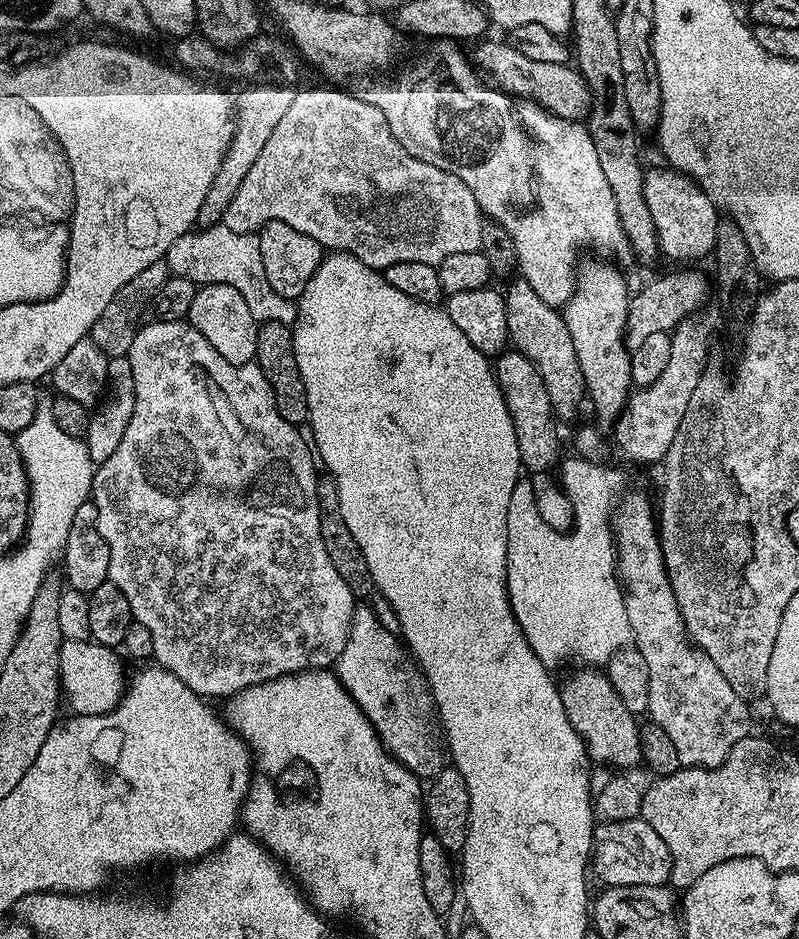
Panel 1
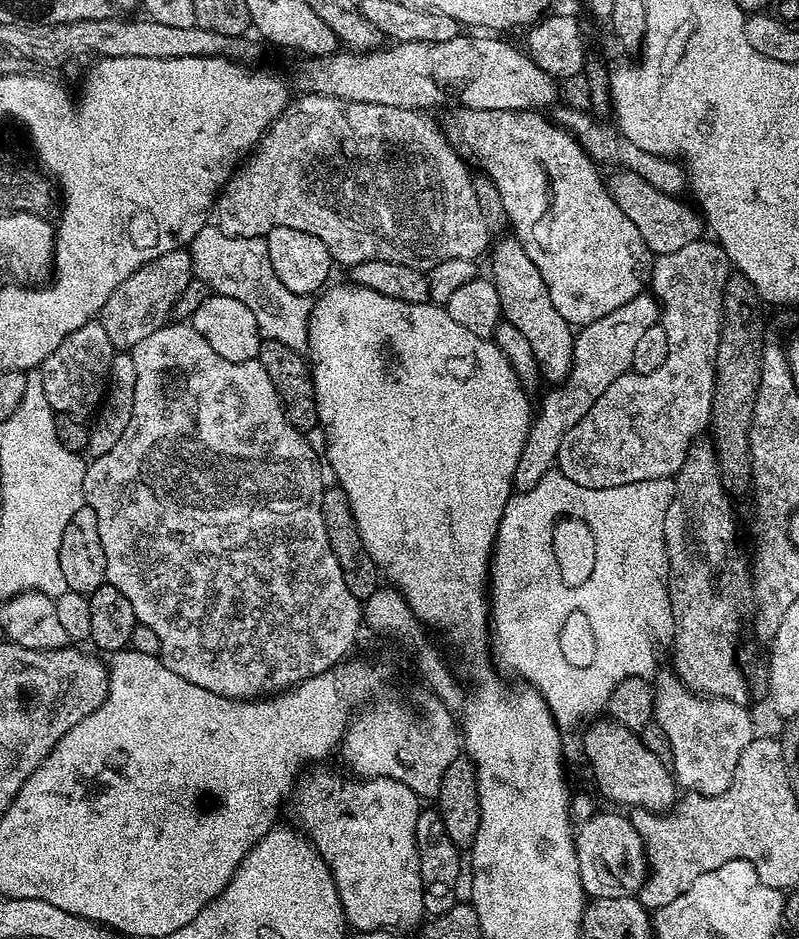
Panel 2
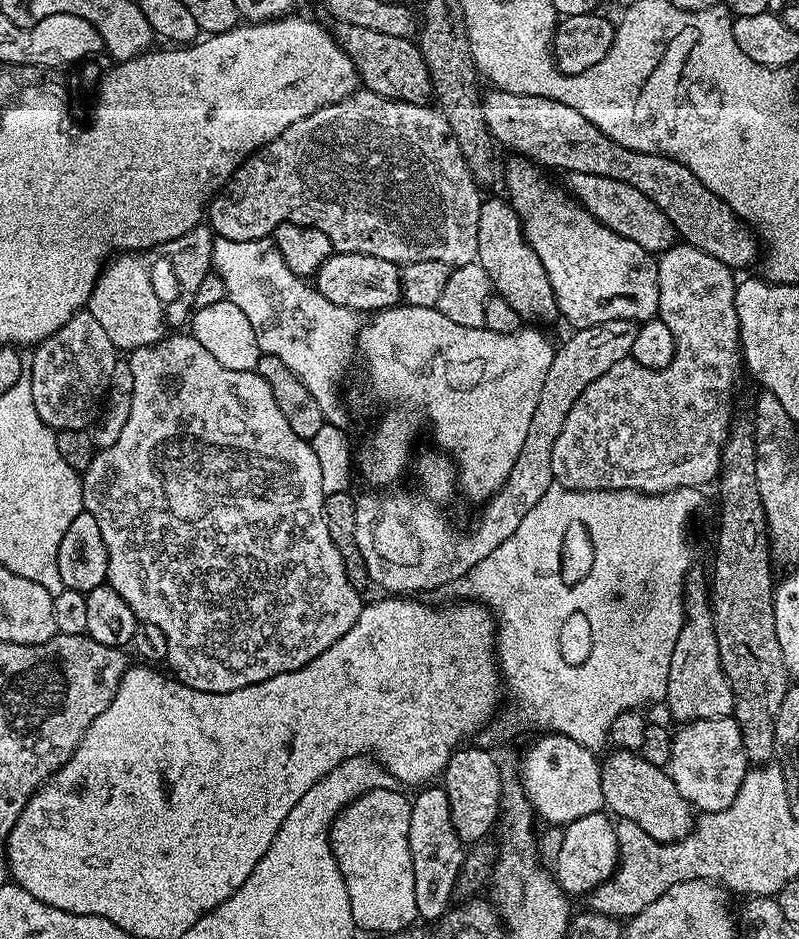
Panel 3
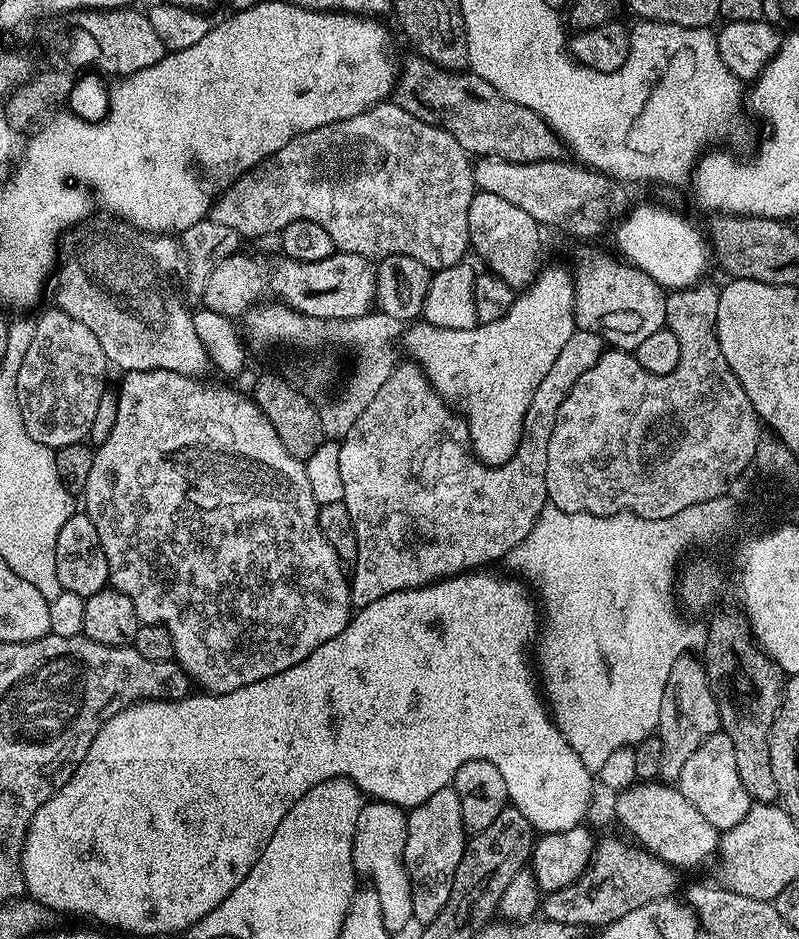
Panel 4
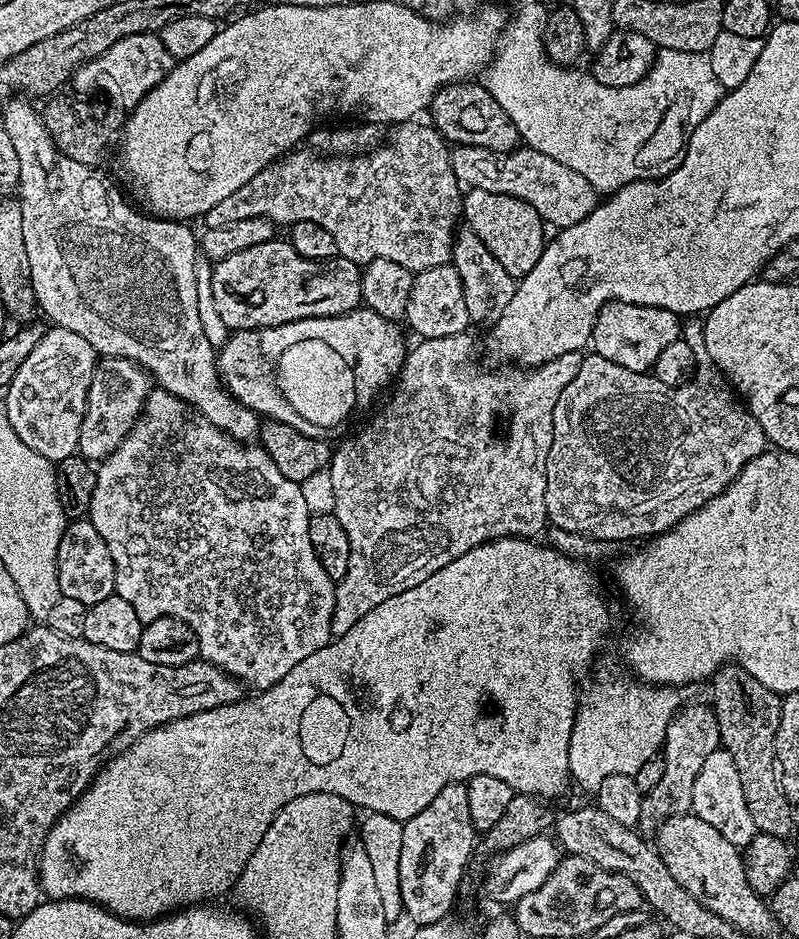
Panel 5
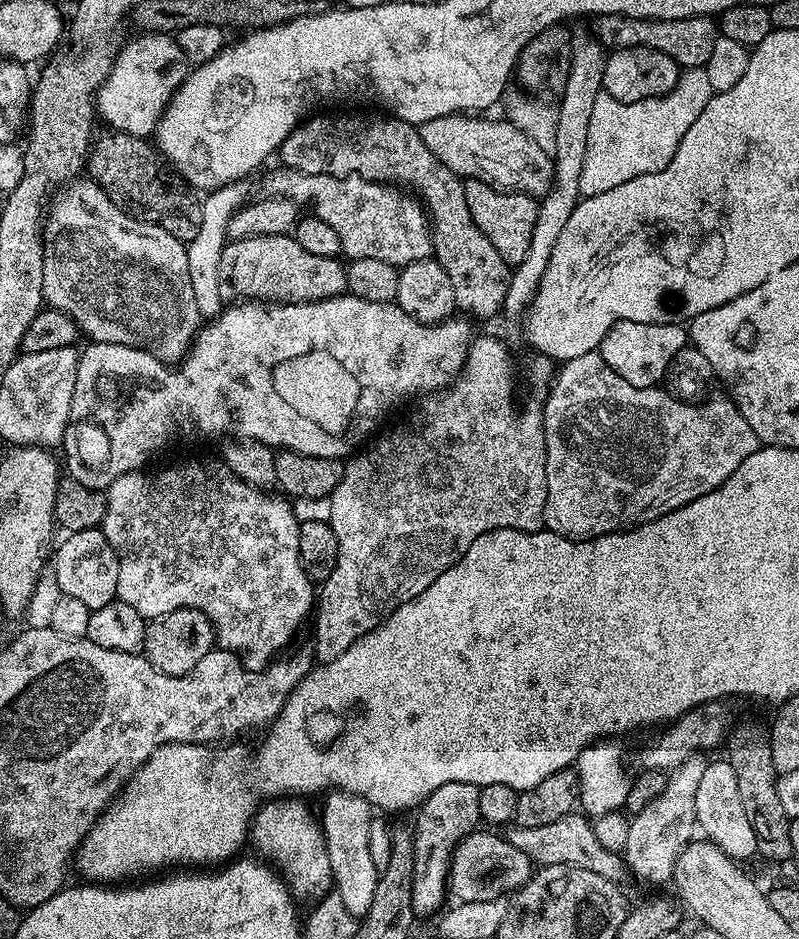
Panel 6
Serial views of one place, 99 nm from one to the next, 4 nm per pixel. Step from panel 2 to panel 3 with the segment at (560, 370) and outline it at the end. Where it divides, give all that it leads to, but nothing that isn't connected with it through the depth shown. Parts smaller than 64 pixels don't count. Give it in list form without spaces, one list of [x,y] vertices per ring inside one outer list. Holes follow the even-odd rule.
[[[485,199],[478,214],[478,250],[476,260],[486,270],[492,283],[492,291],[497,296],[506,298],[512,309],[519,314],[521,321],[540,322],[536,320],[557,319],[556,299],[542,266],[542,258],[534,254],[530,242],[524,236],[524,227],[520,216],[513,210],[507,199]]]

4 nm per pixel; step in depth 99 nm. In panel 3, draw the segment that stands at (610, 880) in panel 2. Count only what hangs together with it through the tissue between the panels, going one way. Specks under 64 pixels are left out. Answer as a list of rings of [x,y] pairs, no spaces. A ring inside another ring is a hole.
[[[603,811],[586,814],[586,818],[578,818],[563,829],[561,848],[554,852],[556,868],[554,875],[560,888],[572,898],[583,897],[593,892],[599,884],[606,882],[616,872],[620,863],[620,838],[617,825],[611,815]]]

